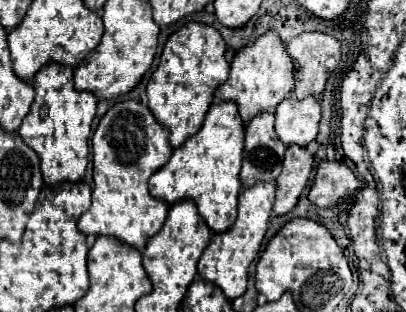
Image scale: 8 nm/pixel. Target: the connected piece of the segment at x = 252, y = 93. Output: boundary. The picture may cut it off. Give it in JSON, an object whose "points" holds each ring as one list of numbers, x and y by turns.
{"points":[[268,32,262,38,258,38,254,44,242,48,234,56,230,76,216,90,214,98,216,98,216,102,220,102,220,100,234,102,238,106,242,122,250,122,260,112,274,112,274,108,284,98,288,98,288,94,294,88,294,80,292,80,294,72,296,70,292,68,292,60,288,60,282,40,274,32]]}

